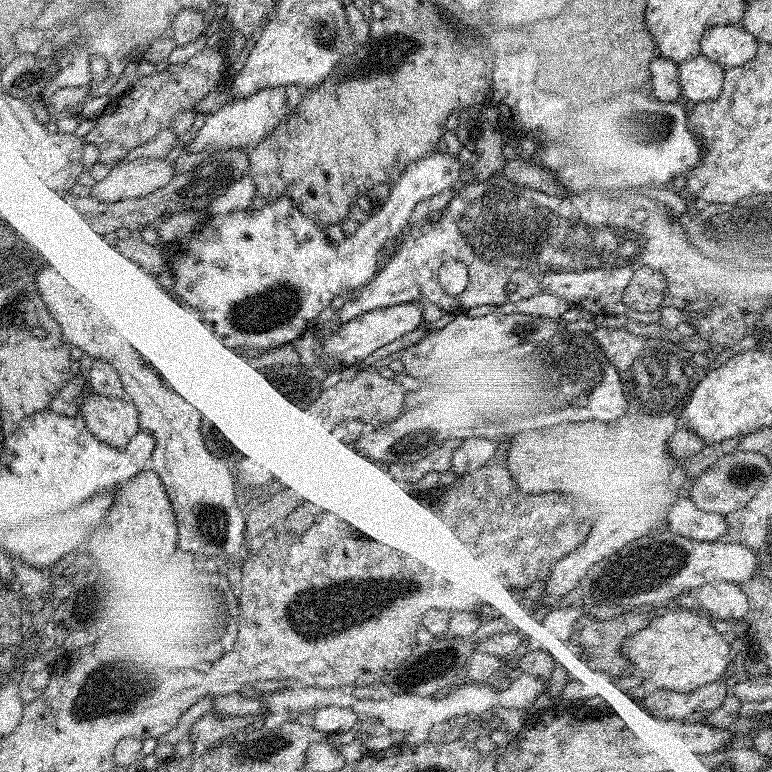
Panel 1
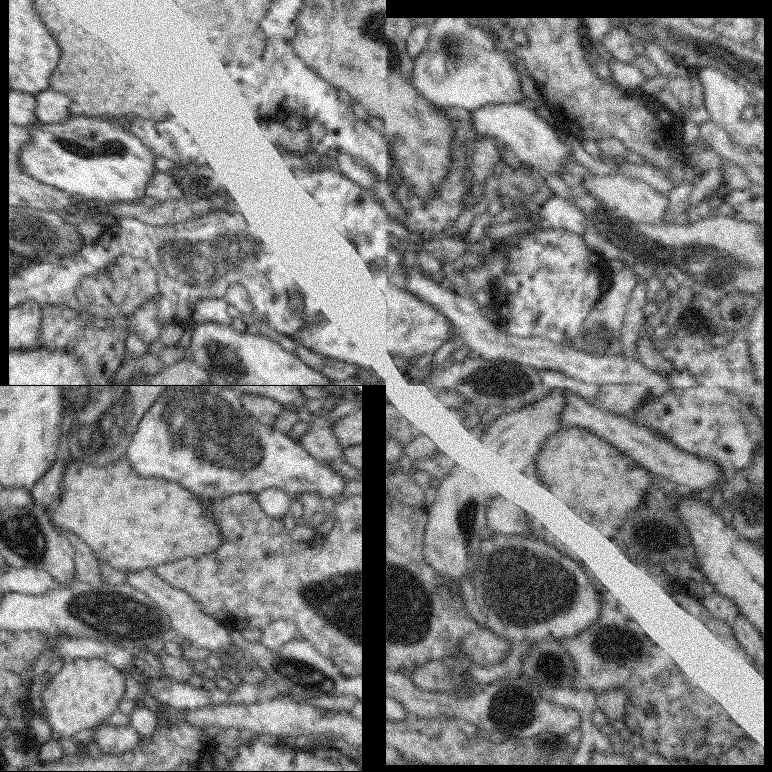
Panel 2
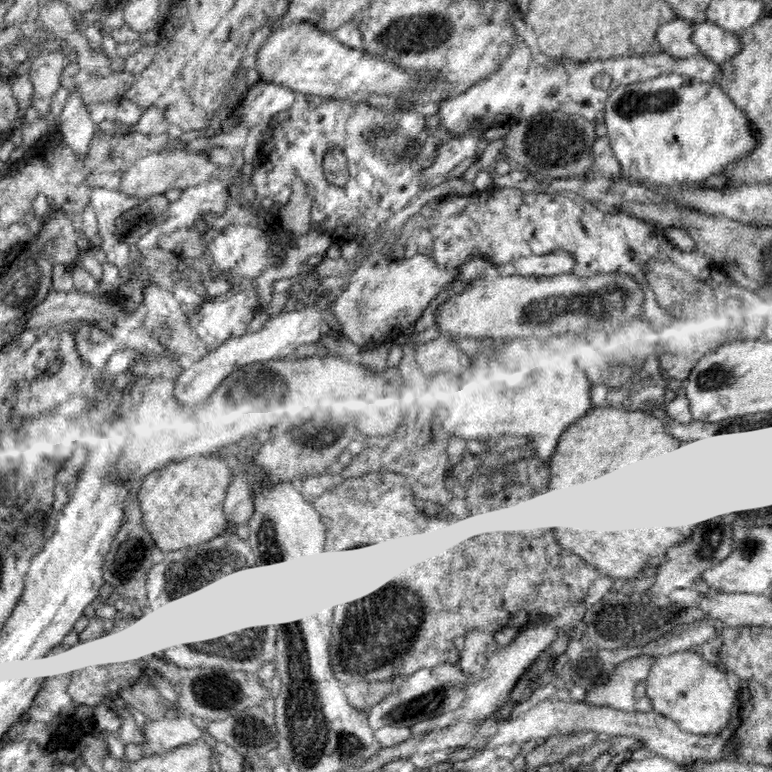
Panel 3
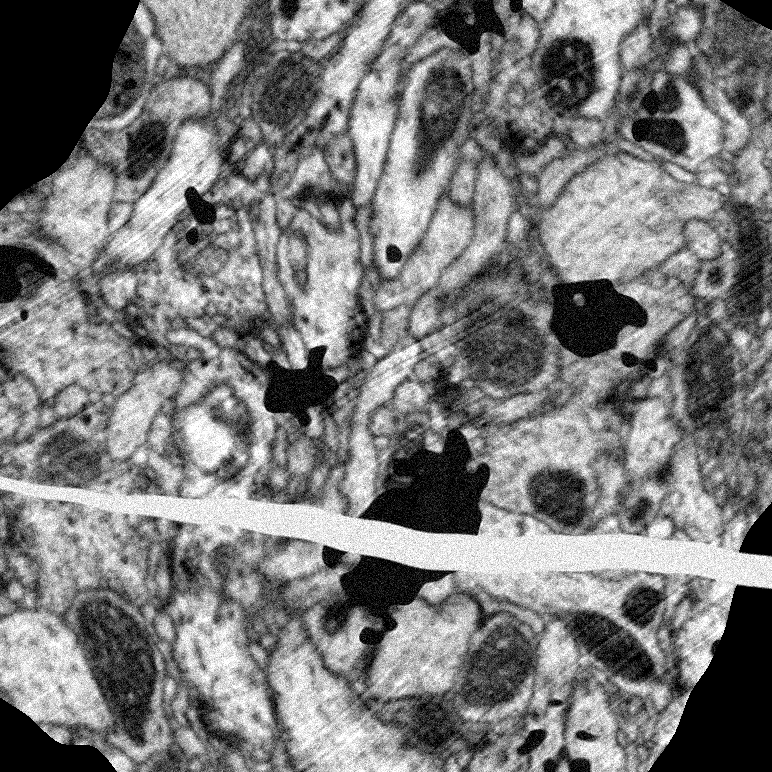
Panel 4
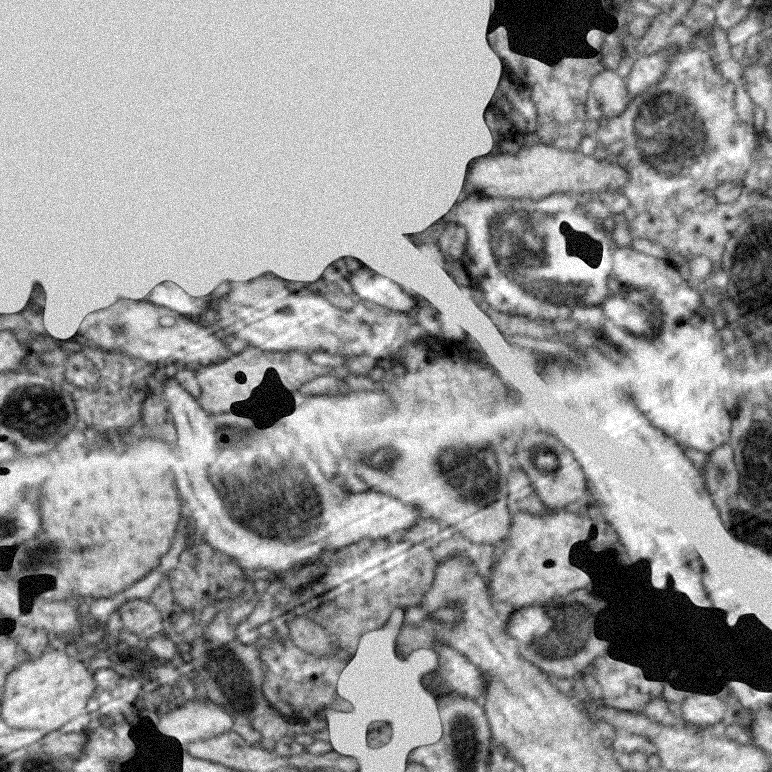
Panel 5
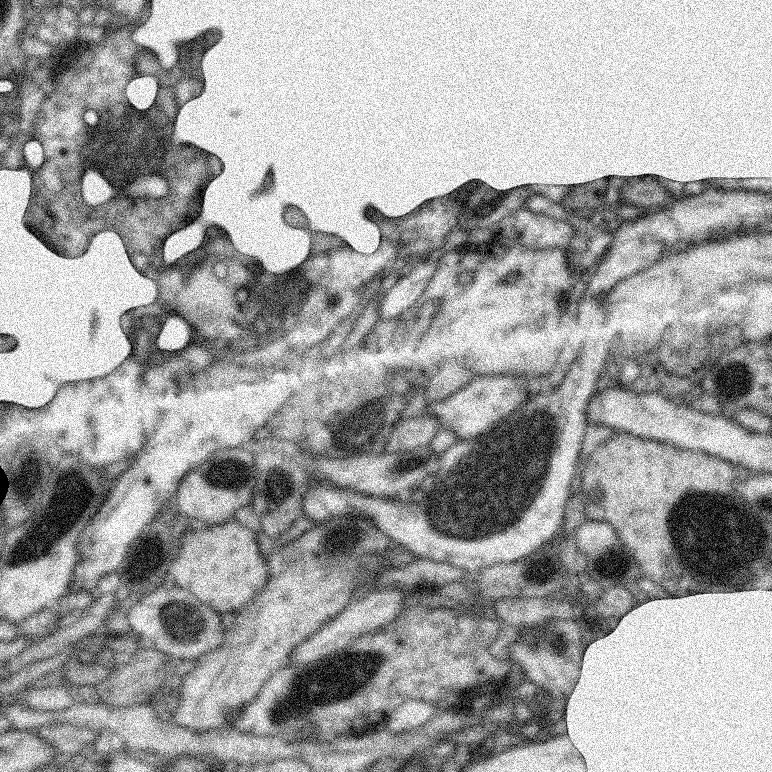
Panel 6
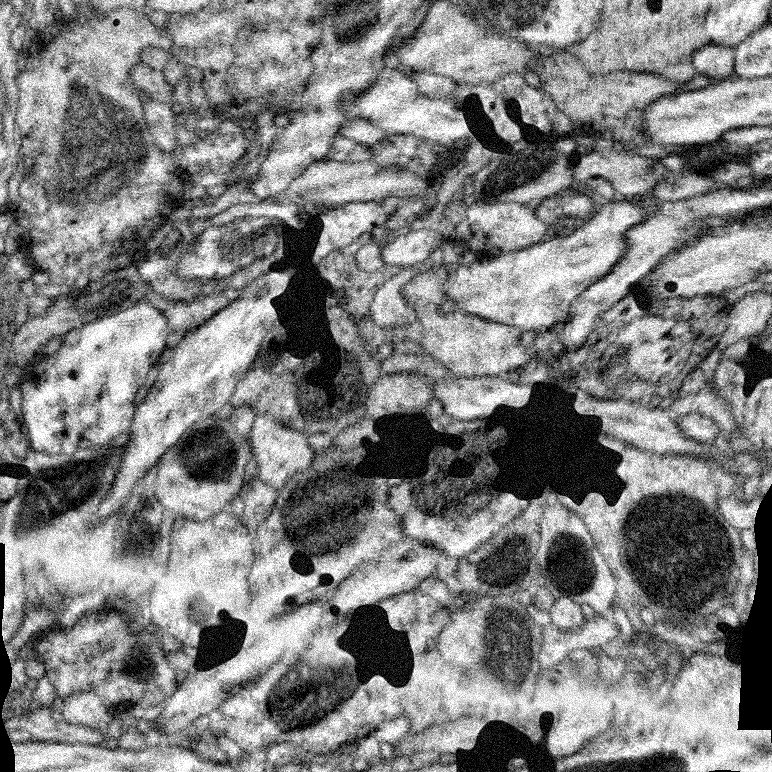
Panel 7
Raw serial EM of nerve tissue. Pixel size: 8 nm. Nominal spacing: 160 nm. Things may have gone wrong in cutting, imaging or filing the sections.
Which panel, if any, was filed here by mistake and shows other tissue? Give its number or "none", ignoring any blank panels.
none

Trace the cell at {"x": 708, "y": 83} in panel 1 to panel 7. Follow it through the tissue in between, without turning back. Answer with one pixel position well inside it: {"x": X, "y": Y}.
{"x": 765, "y": 54}

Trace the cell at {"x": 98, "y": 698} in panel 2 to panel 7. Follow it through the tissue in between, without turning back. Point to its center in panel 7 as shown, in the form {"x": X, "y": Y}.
{"x": 719, "y": 700}

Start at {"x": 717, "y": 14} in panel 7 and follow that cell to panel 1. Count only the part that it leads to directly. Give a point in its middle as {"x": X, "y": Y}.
{"x": 732, "y": 46}

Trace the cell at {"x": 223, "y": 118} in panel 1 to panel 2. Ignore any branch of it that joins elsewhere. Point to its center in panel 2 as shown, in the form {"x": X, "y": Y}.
{"x": 525, "y": 135}

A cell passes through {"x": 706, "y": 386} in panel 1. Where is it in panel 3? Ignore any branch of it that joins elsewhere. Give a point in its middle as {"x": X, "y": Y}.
{"x": 743, "y": 379}

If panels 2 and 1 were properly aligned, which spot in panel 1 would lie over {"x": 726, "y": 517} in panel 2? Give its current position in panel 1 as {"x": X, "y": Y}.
{"x": 32, "y": 587}

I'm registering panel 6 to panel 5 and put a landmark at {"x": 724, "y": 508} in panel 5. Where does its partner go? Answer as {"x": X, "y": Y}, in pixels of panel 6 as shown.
{"x": 60, "y": 532}

